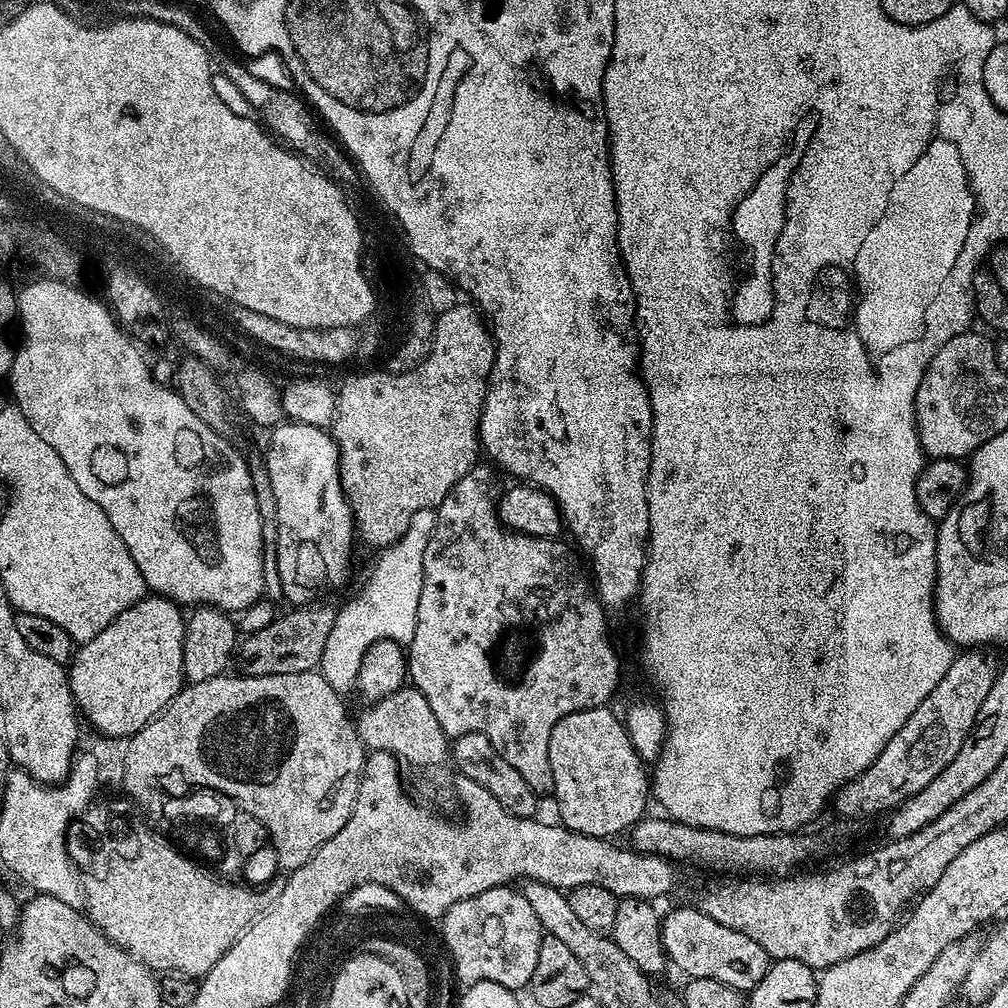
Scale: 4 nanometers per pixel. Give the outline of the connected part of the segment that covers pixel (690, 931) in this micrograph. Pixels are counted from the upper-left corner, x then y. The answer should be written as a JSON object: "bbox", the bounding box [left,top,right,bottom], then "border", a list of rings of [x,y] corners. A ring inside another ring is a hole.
{"bbox":[660,907,770,990],"border":[[[699,907],[676,908],[669,916],[663,917],[660,925],[660,937],[664,943],[664,955],[685,972],[685,977],[714,978],[718,982],[726,982],[726,986],[741,990],[750,990],[766,974],[770,958],[758,942],[746,938],[746,934],[738,934],[738,930],[730,930],[730,926],[722,926],[722,922],[714,922]]]}

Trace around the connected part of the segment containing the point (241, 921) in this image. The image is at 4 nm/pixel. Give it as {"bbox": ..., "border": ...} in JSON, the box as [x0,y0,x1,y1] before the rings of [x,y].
{"bbox":[68,802,266,978],"border":[[[99,802],[93,803],[84,809],[79,816],[73,820],[68,827],[68,856],[72,860],[75,871],[82,877],[82,891],[84,893],[84,904],[86,905],[86,915],[91,920],[95,928],[100,929],[101,934],[110,938],[119,948],[126,950],[138,962],[142,962],[146,967],[151,968],[156,974],[179,974],[185,978],[199,978],[204,976],[234,946],[236,939],[247,930],[249,924],[256,919],[258,913],[265,907],[266,896],[263,891],[253,890],[248,886],[239,888],[236,884],[223,884],[220,880],[215,880],[212,876],[207,876],[198,865],[192,860],[187,860],[176,848],[171,848],[162,837],[156,832],[151,832],[140,820],[131,820],[128,816],[119,816],[112,808],[107,808]]]}

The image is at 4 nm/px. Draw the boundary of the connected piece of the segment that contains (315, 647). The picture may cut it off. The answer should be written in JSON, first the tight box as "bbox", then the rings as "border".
{"bbox":[242,602,337,676],"border":[[[308,602],[303,606],[296,606],[293,612],[277,615],[272,623],[267,624],[262,630],[247,633],[245,642],[242,644],[242,652],[244,648],[244,664],[247,675],[250,676],[269,676],[270,674],[302,674],[319,669],[320,659],[322,658],[322,650],[326,648],[326,638],[330,638],[330,630],[334,630],[334,622],[336,621],[337,609],[331,608],[328,604],[320,604],[324,602]]]}

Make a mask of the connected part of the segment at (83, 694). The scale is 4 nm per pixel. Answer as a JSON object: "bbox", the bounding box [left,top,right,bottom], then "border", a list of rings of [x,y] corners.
{"bbox":[67,595,186,738],"border":[[[145,595],[134,606],[122,610],[106,630],[102,630],[94,638],[83,641],[75,649],[74,655],[67,665],[68,685],[72,698],[76,701],[79,715],[84,716],[104,736],[124,736],[131,738],[138,730],[146,727],[153,718],[179,693],[185,683],[182,666],[182,646],[184,645],[184,625],[186,616],[181,605],[165,596]]]}

